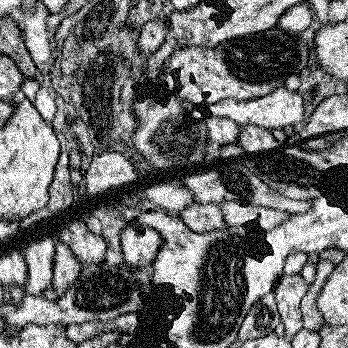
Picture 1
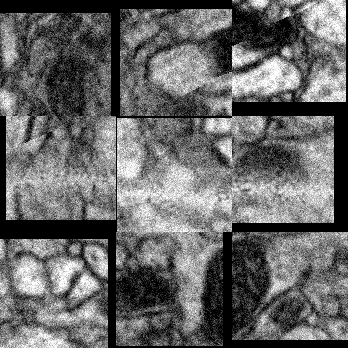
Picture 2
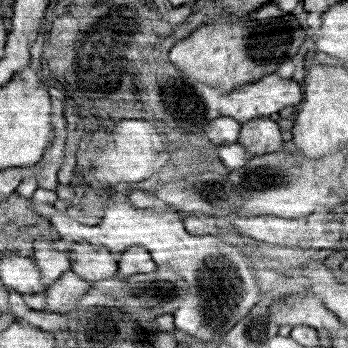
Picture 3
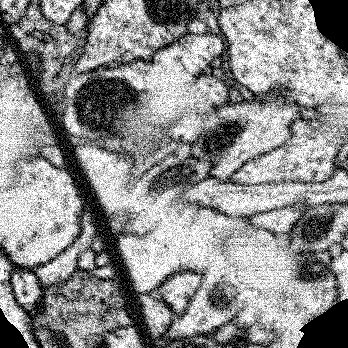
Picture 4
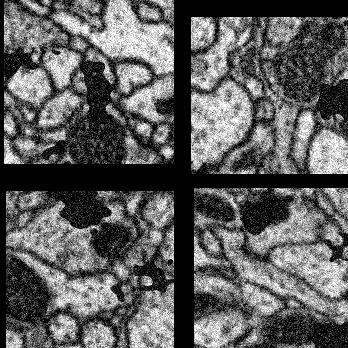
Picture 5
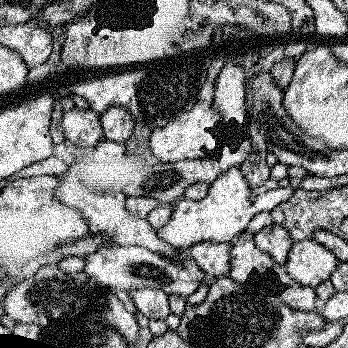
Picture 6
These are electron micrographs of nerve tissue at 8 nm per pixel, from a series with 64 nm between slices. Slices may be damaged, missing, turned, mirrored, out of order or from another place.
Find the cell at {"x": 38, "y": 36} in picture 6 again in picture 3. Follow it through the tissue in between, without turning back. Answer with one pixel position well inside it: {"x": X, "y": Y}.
{"x": 317, "y": 0}

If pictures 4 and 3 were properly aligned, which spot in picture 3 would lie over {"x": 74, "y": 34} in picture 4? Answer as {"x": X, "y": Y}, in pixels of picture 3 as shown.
{"x": 177, "y": 22}

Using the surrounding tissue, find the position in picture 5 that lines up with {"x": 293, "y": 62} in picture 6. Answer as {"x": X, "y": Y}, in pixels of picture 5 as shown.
{"x": 256, "y": 93}

